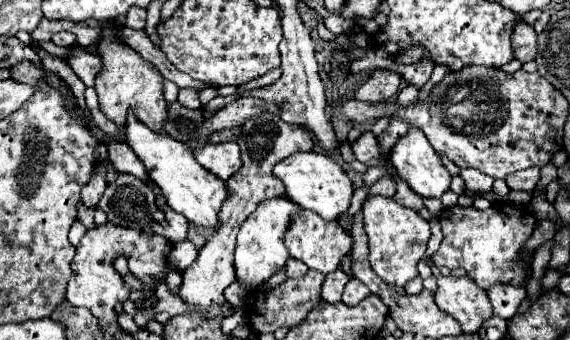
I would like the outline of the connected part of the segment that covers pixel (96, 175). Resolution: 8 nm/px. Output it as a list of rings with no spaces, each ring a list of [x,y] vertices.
[[[97,164],[93,170],[91,182],[83,188],[83,204],[86,207],[96,207],[107,187],[105,182],[105,164]]]

